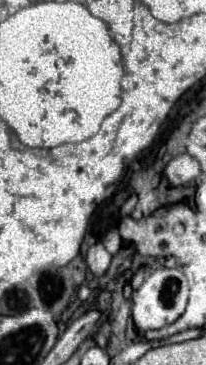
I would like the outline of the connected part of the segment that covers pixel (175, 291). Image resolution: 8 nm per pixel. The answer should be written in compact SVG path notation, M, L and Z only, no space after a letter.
M179 267L175 269L157 269L157 271L151 271L143 285L137 289L137 293L133 295L133 323L135 323L135 329L145 333L149 329L161 329L165 325L171 325L175 323L183 311L185 311L185 305L187 305L187 295L189 295L189 287L187 287L187 279L183 275L183 271Z

